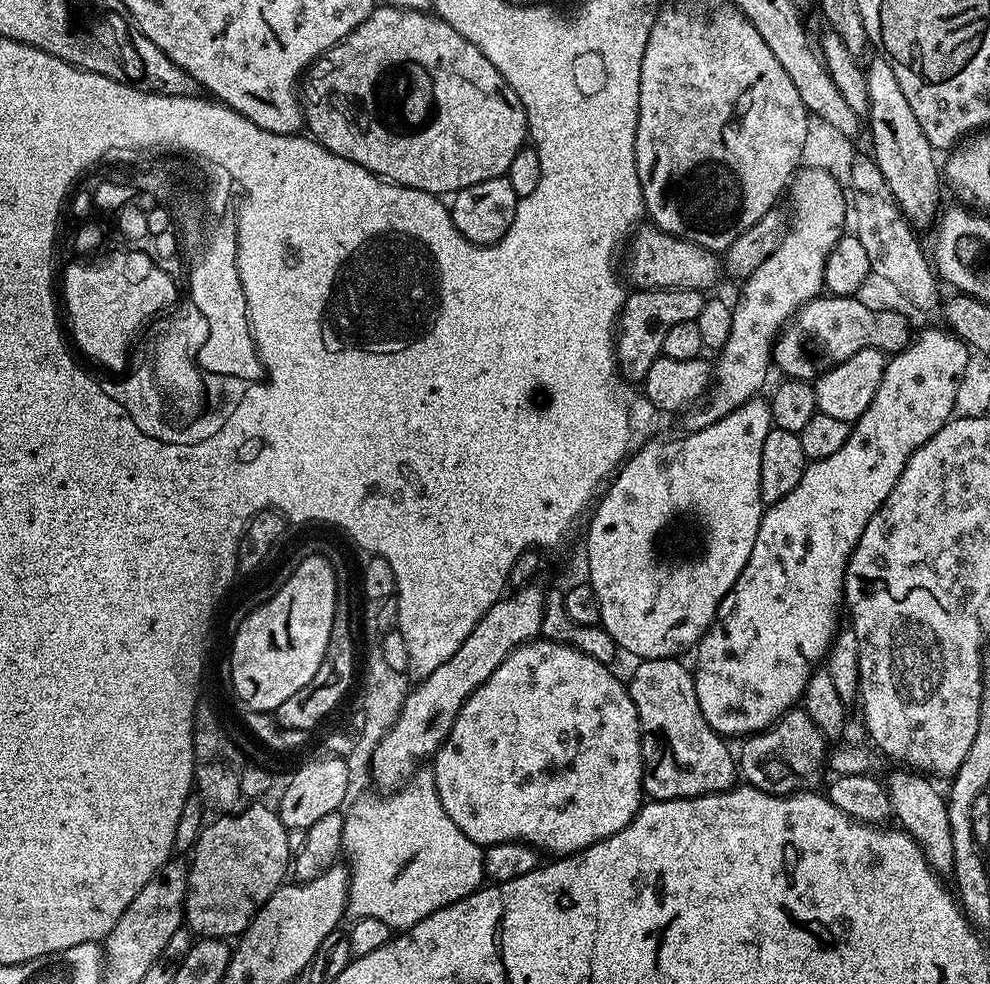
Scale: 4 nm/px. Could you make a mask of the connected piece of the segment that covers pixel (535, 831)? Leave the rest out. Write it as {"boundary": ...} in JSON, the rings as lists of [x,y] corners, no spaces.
{"boundary":[[[537,638],[513,650],[506,658],[506,662],[502,662],[502,666],[498,666],[494,674],[490,674],[490,678],[462,706],[446,742],[434,757],[438,798],[442,798],[442,806],[446,806],[446,814],[454,818],[462,834],[466,834],[475,844],[481,846],[520,840],[524,844],[531,844],[537,850],[543,850],[545,853],[556,852],[552,854],[562,857],[580,852],[583,848],[589,848],[618,834],[618,830],[622,830],[636,817],[645,799],[644,759],[640,745],[638,710],[630,698],[627,683],[623,679],[620,681],[612,671],[609,665],[595,660],[590,654],[573,648],[570,644]]]}

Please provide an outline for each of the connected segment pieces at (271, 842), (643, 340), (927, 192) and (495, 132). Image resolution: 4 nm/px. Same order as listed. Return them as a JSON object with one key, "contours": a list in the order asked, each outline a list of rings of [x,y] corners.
{"contours":[[[[257,802],[252,805],[251,808],[245,808],[243,812],[237,812],[235,814],[224,814],[216,820],[207,825],[201,831],[199,838],[196,840],[196,847],[192,849],[190,853],[190,859],[192,864],[188,868],[188,893],[186,894],[186,902],[184,903],[184,918],[187,927],[191,929],[197,937],[200,938],[233,938],[239,937],[248,928],[248,923],[252,921],[252,917],[256,915],[258,909],[261,908],[264,903],[276,893],[277,888],[281,884],[285,883],[287,874],[290,872],[290,847],[289,847],[289,829],[284,827],[284,823],[281,822],[279,815],[275,811],[272,812],[268,808],[263,808],[263,803]]],[[[646,288],[636,290],[625,299],[616,330],[616,358],[620,374],[629,382],[643,381],[650,366],[660,357],[666,333],[677,322],[696,320],[706,299],[704,292],[689,288]]],[[[883,58],[875,59],[866,64],[866,90],[870,94],[866,128],[872,131],[870,155],[878,170],[882,170],[882,178],[886,178],[886,186],[890,186],[890,194],[894,194],[909,224],[916,230],[928,230],[935,225],[942,208],[942,168],[938,160],[936,164],[938,152],[930,146],[926,134],[922,134],[922,126],[918,126],[918,118],[914,118],[914,110],[910,110],[910,102],[906,102],[894,70],[890,70]]],[[[377,6],[362,23],[344,39],[329,48],[324,55],[313,60],[312,65],[302,77],[302,111],[306,117],[306,128],[309,133],[326,150],[370,170],[381,180],[390,180],[393,184],[401,184],[414,190],[422,190],[433,194],[455,194],[461,192],[466,186],[474,182],[486,182],[490,178],[498,178],[507,173],[508,167],[514,158],[525,147],[529,139],[528,115],[514,90],[490,66],[490,58],[478,50],[454,26],[450,26],[444,20],[429,14],[427,11],[416,11],[414,9],[402,9],[389,6]]]]}

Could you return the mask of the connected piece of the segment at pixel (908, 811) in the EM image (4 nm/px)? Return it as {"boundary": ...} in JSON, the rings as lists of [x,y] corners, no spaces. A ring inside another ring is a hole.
{"boundary":[[[912,770],[896,772],[886,780],[888,797],[892,803],[892,816],[900,819],[899,827],[914,838],[924,851],[929,866],[938,874],[951,873],[954,866],[954,838],[950,838],[950,814],[943,791],[931,784],[929,777]]]}

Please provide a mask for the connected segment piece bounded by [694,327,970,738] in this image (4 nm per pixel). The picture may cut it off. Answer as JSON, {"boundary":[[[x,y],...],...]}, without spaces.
{"boundary":[[[943,327],[940,328],[926,329],[917,340],[915,337],[908,347],[895,353],[885,363],[882,382],[878,382],[878,390],[874,394],[870,406],[852,424],[852,432],[846,438],[846,442],[842,442],[842,447],[834,454],[830,454],[830,458],[811,461],[805,467],[798,486],[794,486],[794,490],[790,490],[790,494],[786,494],[786,498],[765,507],[764,516],[760,519],[760,525],[758,526],[758,538],[754,538],[754,550],[750,550],[750,558],[746,562],[742,574],[738,574],[738,582],[734,582],[734,586],[726,594],[726,598],[722,598],[712,627],[708,629],[707,634],[700,639],[699,644],[694,649],[694,655],[696,655],[694,675],[698,706],[702,706],[702,718],[706,718],[706,722],[710,722],[712,729],[720,736],[743,738],[771,728],[789,708],[797,707],[801,703],[808,680],[813,674],[814,666],[816,666],[812,664],[818,663],[819,660],[821,663],[827,657],[828,647],[835,640],[838,625],[841,623],[841,621],[839,622],[840,608],[842,612],[842,605],[845,603],[844,575],[848,569],[848,559],[852,557],[852,552],[858,546],[858,538],[862,538],[862,530],[866,530],[866,522],[870,522],[870,518],[874,518],[874,514],[880,509],[882,502],[886,502],[890,490],[894,490],[894,486],[898,482],[908,459],[927,440],[934,438],[934,434],[938,434],[938,430],[942,430],[944,424],[953,419],[958,386],[962,382],[966,371],[970,349],[957,336],[953,336],[951,331],[945,330]]]}

